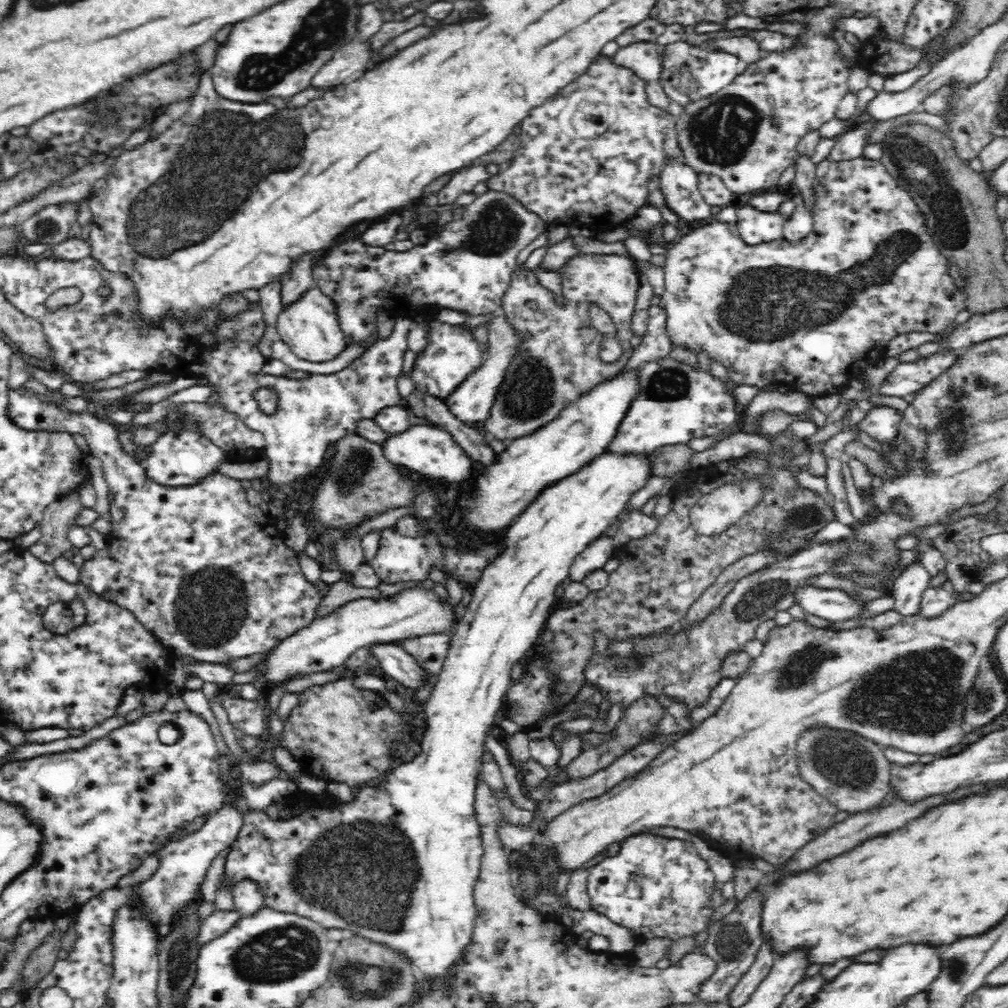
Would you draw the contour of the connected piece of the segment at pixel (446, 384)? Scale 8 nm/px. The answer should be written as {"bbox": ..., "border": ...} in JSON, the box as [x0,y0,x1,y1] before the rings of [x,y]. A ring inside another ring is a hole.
{"bbox":[410,319,484,401],"border":[[[437,319],[427,320],[428,346],[416,354],[414,367],[410,372],[410,380],[414,382],[414,388],[422,394],[433,396],[446,401],[468,376],[472,375],[484,360],[484,354],[480,352],[480,342],[474,338],[473,328],[458,324],[452,326]]]}

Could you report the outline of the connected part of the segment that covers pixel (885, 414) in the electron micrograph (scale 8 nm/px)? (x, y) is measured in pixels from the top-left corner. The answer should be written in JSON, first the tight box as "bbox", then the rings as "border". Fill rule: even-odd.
{"bbox":[857,404,901,444],"border":[[[880,404],[868,410],[857,426],[880,444],[889,443],[898,432],[901,418],[896,408]]]}

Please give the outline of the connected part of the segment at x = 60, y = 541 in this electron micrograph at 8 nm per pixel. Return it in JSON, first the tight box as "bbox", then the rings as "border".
{"bbox":[27,489,82,564],"border":[[[77,489],[70,495],[49,504],[39,526],[42,536],[27,550],[43,563],[51,564],[65,551],[72,549],[73,544],[66,538],[65,532],[76,525],[73,520],[80,510],[82,506],[77,498]]]}

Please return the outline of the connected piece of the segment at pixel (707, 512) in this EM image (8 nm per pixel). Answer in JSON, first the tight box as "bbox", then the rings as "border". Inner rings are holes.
{"bbox":[690,477,762,535],"border":[[[752,477],[745,479],[742,484],[737,486],[728,484],[699,497],[690,512],[690,520],[694,524],[694,529],[704,535],[721,533],[728,525],[744,516],[746,510],[754,508],[754,505],[761,499],[762,489],[760,486],[761,484],[755,480],[755,477]]]}

